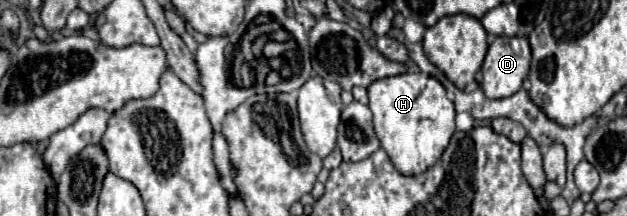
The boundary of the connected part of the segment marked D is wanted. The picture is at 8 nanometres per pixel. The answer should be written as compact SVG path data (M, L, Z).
M496 36L482 64L482 90L488 98L506 98L522 88L530 70L530 46L526 38Z

